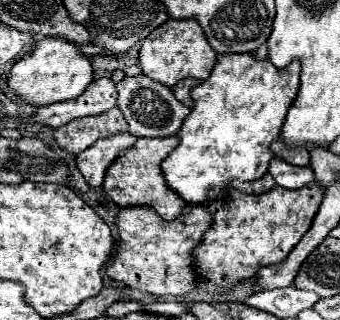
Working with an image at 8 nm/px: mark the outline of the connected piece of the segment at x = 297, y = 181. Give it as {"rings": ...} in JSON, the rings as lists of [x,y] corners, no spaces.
{"rings":[[[274,158],[270,162],[268,172],[276,180],[276,184],[282,186],[282,188],[302,188],[304,184],[314,182],[314,172],[312,172],[310,166],[306,166],[306,168],[292,166],[292,164],[288,164],[280,158]]]}

